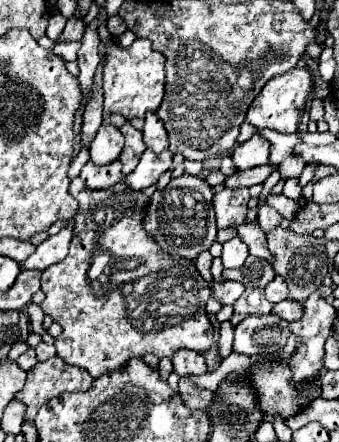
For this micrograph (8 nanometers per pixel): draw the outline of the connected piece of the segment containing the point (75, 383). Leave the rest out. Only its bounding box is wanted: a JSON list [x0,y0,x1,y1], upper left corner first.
[16,357,92,419]

